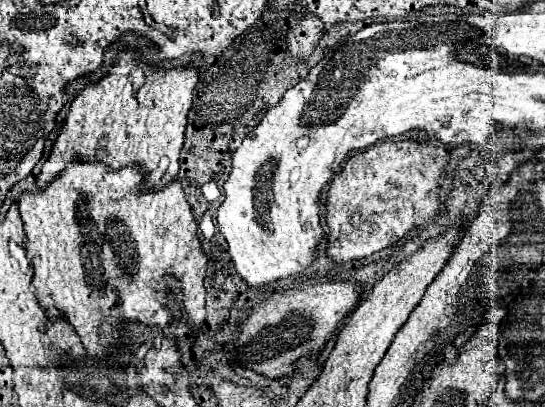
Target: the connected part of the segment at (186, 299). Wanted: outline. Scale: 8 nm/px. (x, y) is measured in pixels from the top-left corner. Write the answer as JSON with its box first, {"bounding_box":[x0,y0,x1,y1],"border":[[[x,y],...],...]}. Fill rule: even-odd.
{"bounding_box":[19,159,209,359],"border":[[[75,159],[45,189],[25,191],[19,197],[19,211],[21,211],[21,219],[23,219],[23,227],[25,227],[25,251],[27,251],[27,257],[31,259],[31,263],[33,263],[35,295],[37,295],[37,299],[41,301],[41,305],[47,309],[47,313],[51,317],[55,317],[59,313],[67,317],[67,321],[71,323],[71,327],[77,331],[77,335],[81,337],[81,341],[85,345],[85,348],[83,346],[82,350],[86,351],[85,349],[87,349],[87,353],[93,359],[99,359],[105,351],[109,351],[117,343],[117,329],[119,329],[121,321],[139,319],[145,325],[157,325],[160,328],[165,327],[169,323],[171,313],[157,299],[157,295],[155,295],[155,291],[151,287],[153,281],[157,281],[165,273],[173,273],[181,281],[181,291],[183,291],[181,305],[185,307],[185,311],[189,315],[189,325],[197,327],[197,325],[201,325],[205,321],[205,289],[203,289],[203,279],[205,279],[205,271],[207,271],[207,261],[209,259],[207,259],[207,255],[201,249],[201,241],[199,241],[199,235],[197,235],[199,225],[197,225],[195,217],[193,217],[193,209],[191,209],[191,205],[185,199],[185,193],[183,193],[183,187],[181,187],[179,179],[173,179],[163,189],[147,191],[147,189],[141,189],[141,185],[145,183],[145,175],[147,175],[147,171],[143,171],[143,167],[137,165],[137,163],[131,163],[127,167],[121,167],[121,169],[113,171],[111,167],[107,167],[101,161],[81,161],[81,159]]]}

